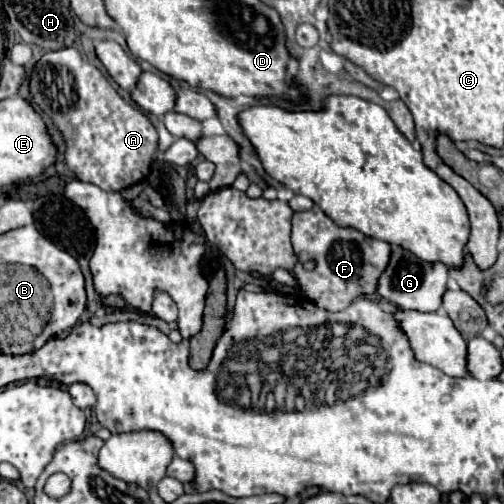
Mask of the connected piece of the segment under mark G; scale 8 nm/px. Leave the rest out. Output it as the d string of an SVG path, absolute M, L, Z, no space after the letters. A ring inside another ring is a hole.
M391 245L391 259L387 269L377 281L377 293L391 301L401 309L415 309L415 311L437 311L441 307L441 297L447 285L447 267L443 263L429 263L415 257L411 251Z

